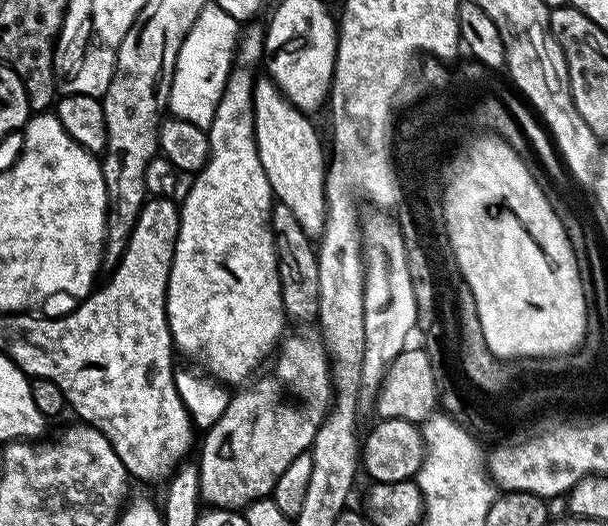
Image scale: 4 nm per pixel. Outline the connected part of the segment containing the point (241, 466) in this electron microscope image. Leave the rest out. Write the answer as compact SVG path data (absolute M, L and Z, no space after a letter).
M286 334L276 348L277 360L274 361L273 368L266 375L258 374L252 381L234 390L219 421L204 432L205 440L202 443L200 440L199 443L201 461L199 460L198 485L200 498L210 508L244 509L250 503L270 498L291 463L312 448L315 433L319 433L323 421L329 416L329 409L335 398L329 353L324 342L314 335Z

